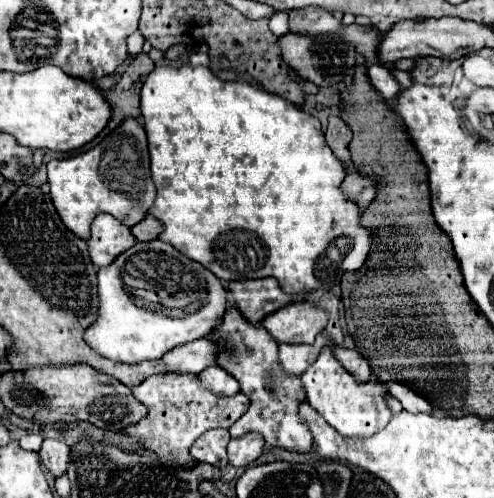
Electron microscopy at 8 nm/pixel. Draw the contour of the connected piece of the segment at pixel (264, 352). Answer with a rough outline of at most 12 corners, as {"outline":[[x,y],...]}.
{"outline":[[235,305],[207,337],[217,365],[251,401],[231,437],[309,451],[297,417],[301,379],[277,365],[279,343]]}

